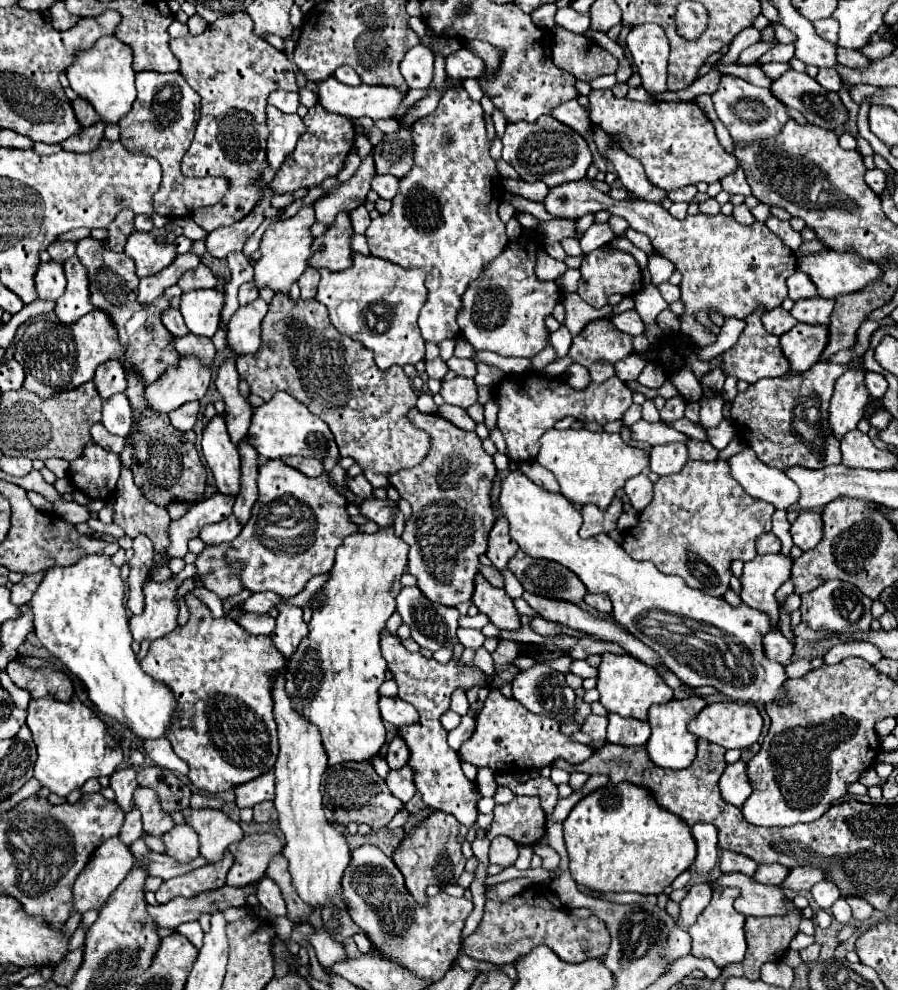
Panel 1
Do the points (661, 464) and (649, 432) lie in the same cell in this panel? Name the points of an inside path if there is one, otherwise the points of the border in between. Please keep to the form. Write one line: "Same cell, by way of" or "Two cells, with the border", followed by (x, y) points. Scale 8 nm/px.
Two cells, with the border (653, 447), (656, 447), (657, 445), (664, 445), (667, 443), (674, 442), (686, 443)

